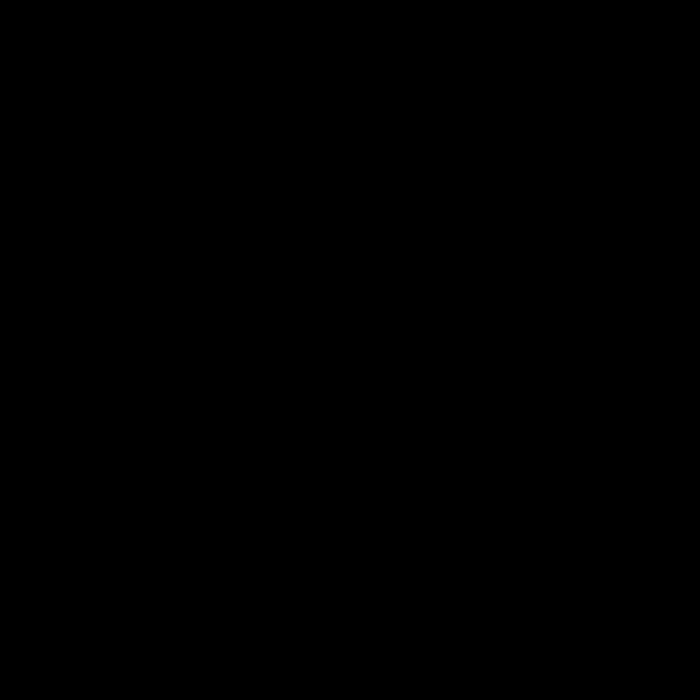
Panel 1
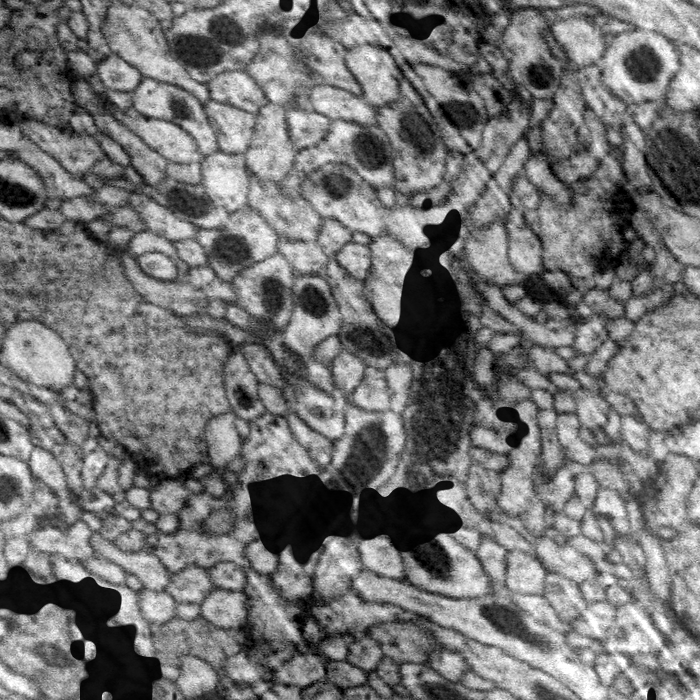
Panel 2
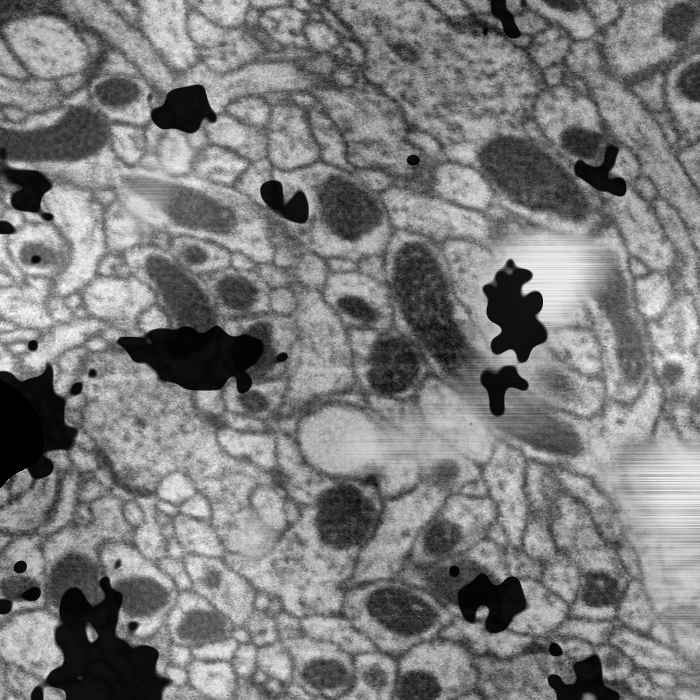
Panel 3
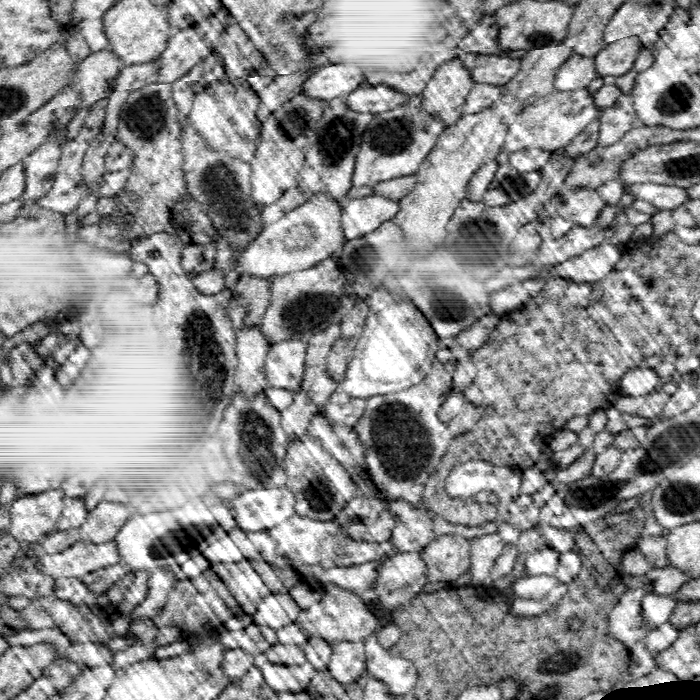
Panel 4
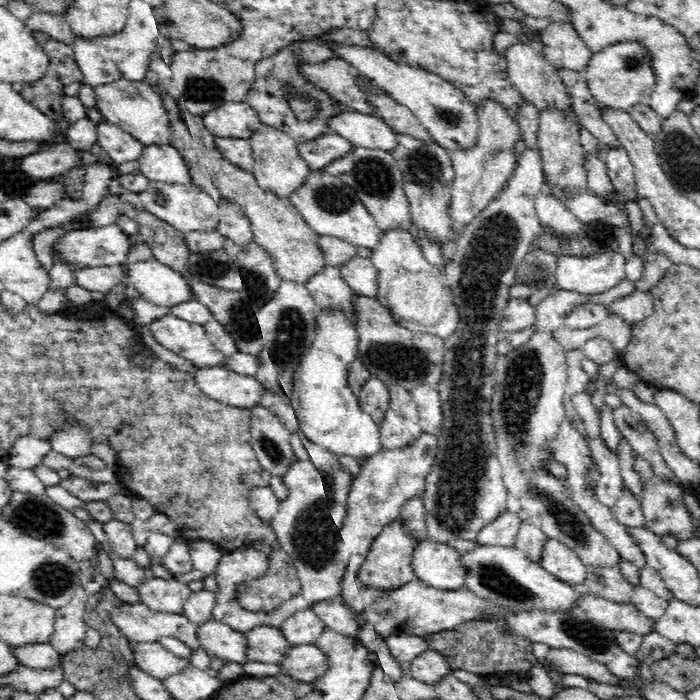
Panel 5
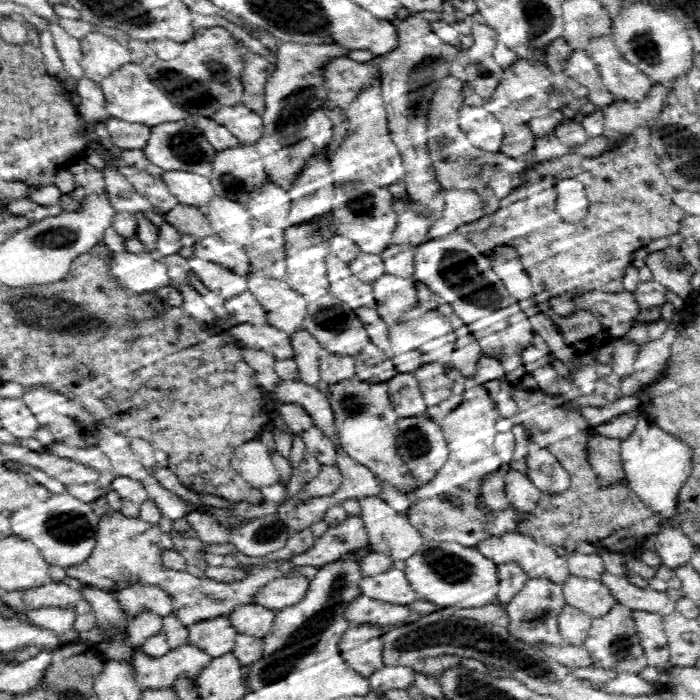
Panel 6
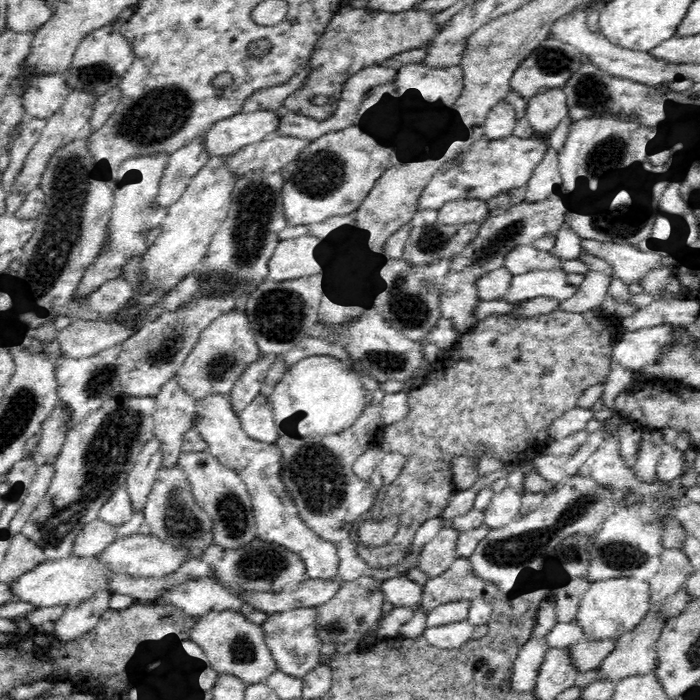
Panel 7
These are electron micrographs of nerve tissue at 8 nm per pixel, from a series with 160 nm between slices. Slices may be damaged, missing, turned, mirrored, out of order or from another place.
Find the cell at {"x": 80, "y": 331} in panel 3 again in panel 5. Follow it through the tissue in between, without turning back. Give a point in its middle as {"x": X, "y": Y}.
{"x": 190, "y": 340}

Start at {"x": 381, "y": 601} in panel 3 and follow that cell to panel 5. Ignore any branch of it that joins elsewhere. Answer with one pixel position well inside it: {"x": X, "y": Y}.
{"x": 332, "y": 613}

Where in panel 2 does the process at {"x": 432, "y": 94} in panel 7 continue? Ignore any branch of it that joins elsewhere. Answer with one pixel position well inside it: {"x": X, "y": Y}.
{"x": 206, "y": 42}

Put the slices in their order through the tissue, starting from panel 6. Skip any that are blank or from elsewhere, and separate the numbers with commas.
6, 2, 5, 4, 7, 3

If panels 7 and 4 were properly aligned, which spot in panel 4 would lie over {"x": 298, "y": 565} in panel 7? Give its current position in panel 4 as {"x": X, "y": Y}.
{"x": 380, "y": 520}

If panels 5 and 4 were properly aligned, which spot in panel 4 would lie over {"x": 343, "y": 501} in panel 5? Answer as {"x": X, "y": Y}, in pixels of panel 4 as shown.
{"x": 373, "y": 445}

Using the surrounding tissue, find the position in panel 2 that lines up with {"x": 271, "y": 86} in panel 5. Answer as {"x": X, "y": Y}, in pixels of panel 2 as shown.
{"x": 276, "y": 62}

